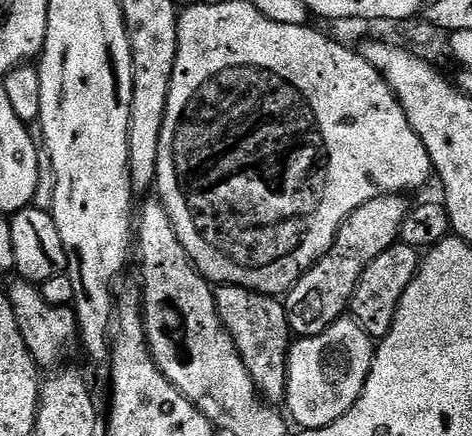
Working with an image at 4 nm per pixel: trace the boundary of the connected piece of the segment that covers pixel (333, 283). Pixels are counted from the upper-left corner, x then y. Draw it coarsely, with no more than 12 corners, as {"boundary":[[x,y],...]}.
{"boundary":[[402,194],[365,201],[285,296],[296,336],[348,314],[357,281],[399,242]]}

